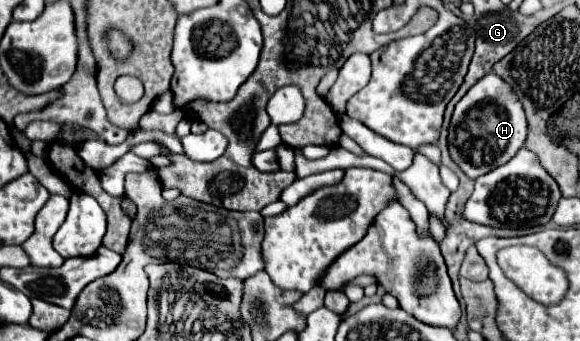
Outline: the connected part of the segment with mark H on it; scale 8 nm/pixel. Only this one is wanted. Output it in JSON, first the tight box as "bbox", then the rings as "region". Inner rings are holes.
{"bbox":[449,72,527,178],"region":[[[495,72],[483,76],[455,106],[449,126],[451,158],[469,178],[479,178],[497,166],[507,164],[527,138],[527,120],[511,86]]]}

